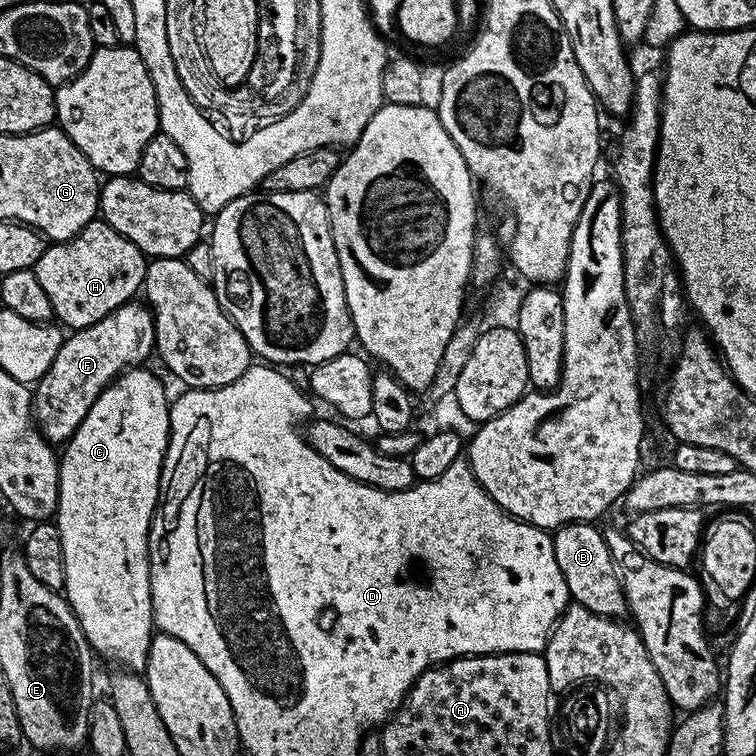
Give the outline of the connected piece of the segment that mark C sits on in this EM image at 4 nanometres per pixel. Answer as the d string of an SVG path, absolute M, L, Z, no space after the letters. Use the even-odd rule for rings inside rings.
M133 366L123 374L116 377L115 381L108 385L104 389L104 393L94 402L94 406L90 406L90 414L86 414L84 421L78 426L78 430L73 436L71 436L68 441L63 445L62 455L59 457L60 462L60 497L58 498L58 506L56 507L56 514L54 517L54 523L56 529L62 534L62 554L64 555L64 561L66 562L66 582L62 589L63 595L66 597L68 604L72 607L72 613L78 618L78 622L82 626L84 631L84 637L88 639L88 645L93 650L93 653L97 657L105 656L108 660L113 660L116 666L119 666L124 670L144 670L148 667L148 651L152 645L152 637L154 635L154 621L152 619L152 591L150 590L150 570L148 569L148 527L152 525L152 518L156 514L156 509L158 507L158 501L160 498L160 471L164 465L164 455L168 449L168 431L170 430L170 414L168 413L170 407L170 396L164 393L164 384L155 376L152 372L147 372L147 367L144 366Z

